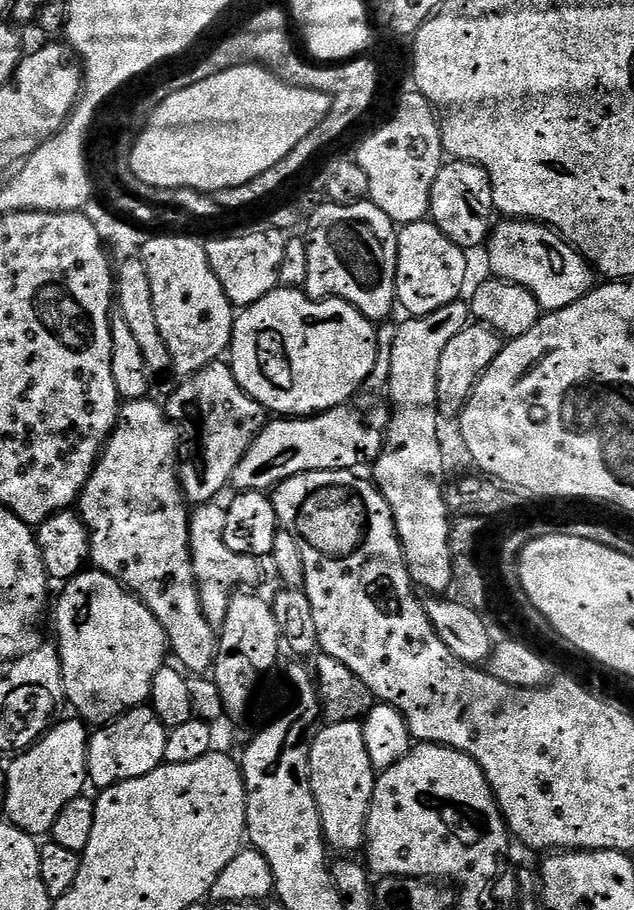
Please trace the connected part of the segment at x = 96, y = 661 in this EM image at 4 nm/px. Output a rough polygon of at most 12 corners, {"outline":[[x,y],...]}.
{"outline":[[85,570],[56,604],[64,700],[88,726],[149,703],[168,636]]}

